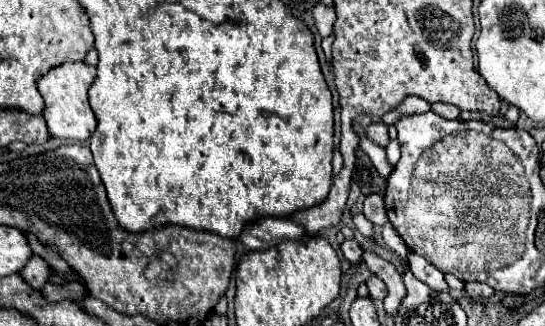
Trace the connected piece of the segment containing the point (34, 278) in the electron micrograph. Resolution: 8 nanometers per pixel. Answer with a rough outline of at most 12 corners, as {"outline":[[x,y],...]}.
{"outline":[[33,255],[19,275],[41,289],[51,267],[39,255]]}

